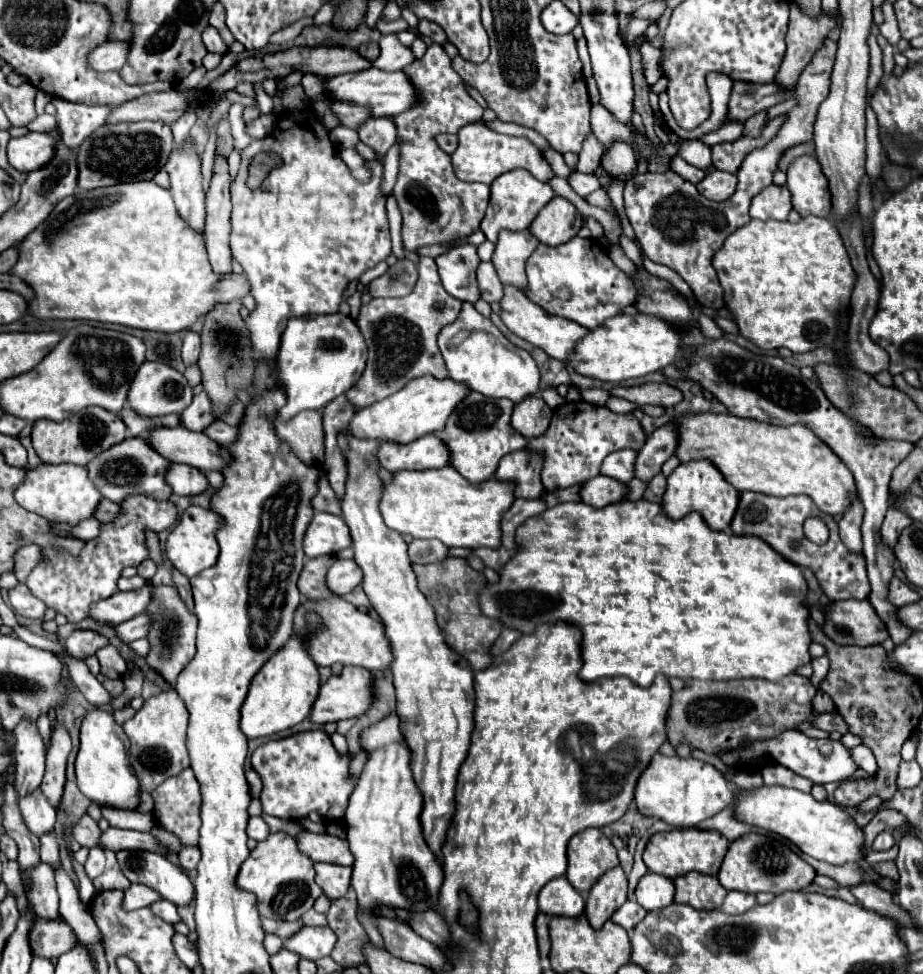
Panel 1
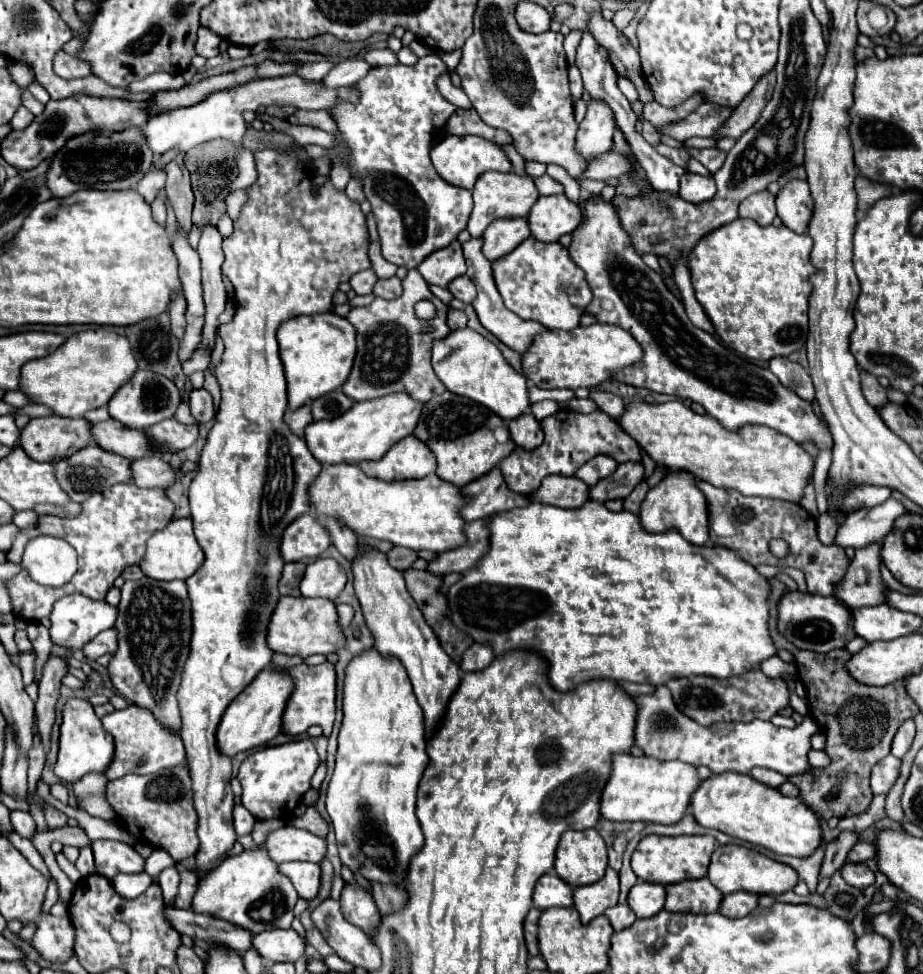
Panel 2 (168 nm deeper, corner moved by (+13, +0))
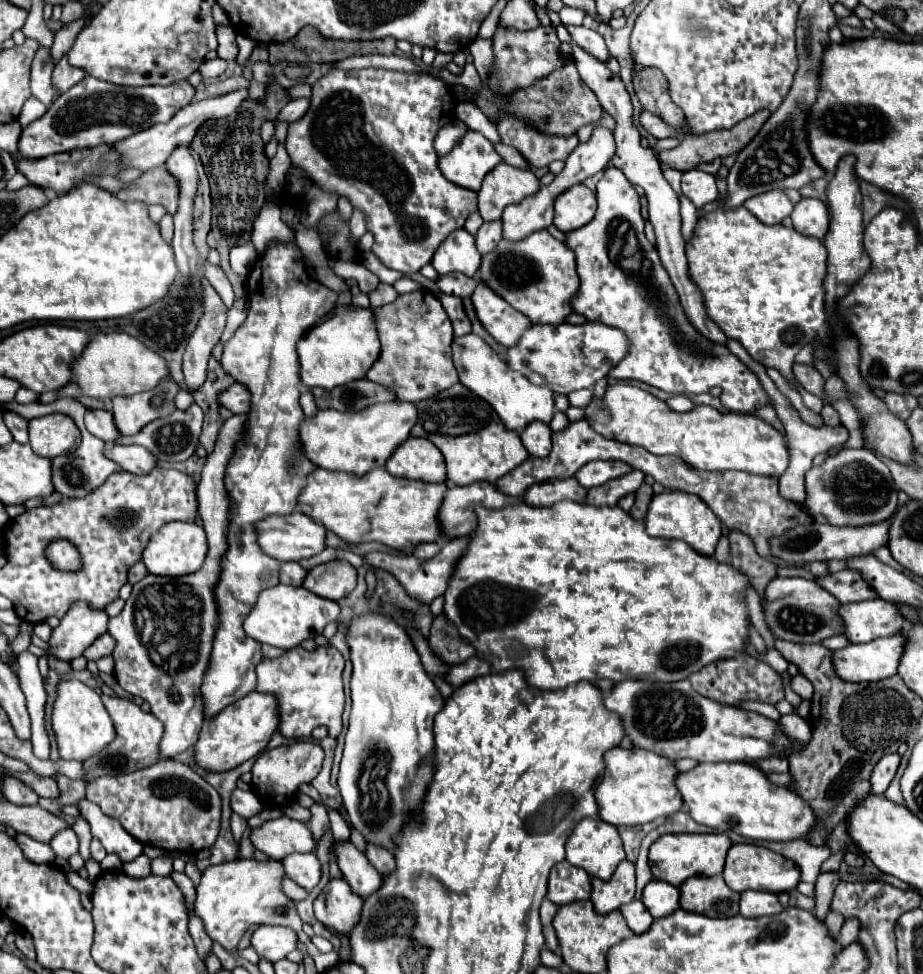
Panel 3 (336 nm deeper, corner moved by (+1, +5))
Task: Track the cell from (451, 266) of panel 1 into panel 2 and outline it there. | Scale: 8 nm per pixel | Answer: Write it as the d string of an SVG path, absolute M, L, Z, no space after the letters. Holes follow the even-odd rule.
M453 241L449 247L435 251L417 267L417 271L423 275L427 283L447 287L455 277L465 275L465 259L461 243Z

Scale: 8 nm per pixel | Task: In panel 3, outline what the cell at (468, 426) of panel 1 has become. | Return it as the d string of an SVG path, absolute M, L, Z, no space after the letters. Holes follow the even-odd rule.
M455 384L449 390L417 402L419 420L411 430L411 436L431 440L445 456L447 480L457 486L467 486L477 480L497 482L503 474L519 466L529 452L525 450L519 432L507 430L499 414L483 398L475 398L463 384Z

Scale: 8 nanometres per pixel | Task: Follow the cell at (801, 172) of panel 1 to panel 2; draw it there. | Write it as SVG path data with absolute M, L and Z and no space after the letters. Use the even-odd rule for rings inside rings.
M789 181L777 195L777 215L795 233L805 233L813 213L813 197L807 181Z

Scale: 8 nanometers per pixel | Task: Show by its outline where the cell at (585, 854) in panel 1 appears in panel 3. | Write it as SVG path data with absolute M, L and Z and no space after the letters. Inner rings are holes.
M585 818L573 828L565 850L569 864L601 880L609 880L617 864L625 860L617 828L595 818Z

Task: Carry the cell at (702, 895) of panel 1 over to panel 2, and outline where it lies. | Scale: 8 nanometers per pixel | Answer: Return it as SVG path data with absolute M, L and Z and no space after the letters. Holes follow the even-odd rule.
M707 877L691 879L667 885L667 911L685 911L685 913L715 913L721 905L723 893L711 885Z

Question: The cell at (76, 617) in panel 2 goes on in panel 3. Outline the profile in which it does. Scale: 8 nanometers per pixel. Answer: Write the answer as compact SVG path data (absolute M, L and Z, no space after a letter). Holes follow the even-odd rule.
M73 602L67 614L61 618L59 626L53 630L49 640L51 654L61 660L71 662L89 648L97 636L107 632L109 614L105 610L93 608L87 602Z

